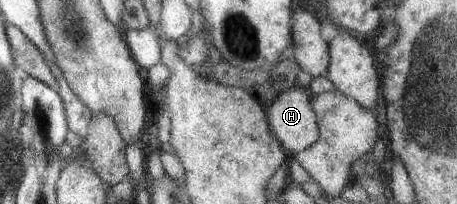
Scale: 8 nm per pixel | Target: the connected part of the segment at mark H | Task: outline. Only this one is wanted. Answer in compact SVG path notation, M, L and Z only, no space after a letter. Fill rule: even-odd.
M295 86L278 94L267 118L273 135L288 155L295 156L319 140L318 120L306 88Z

